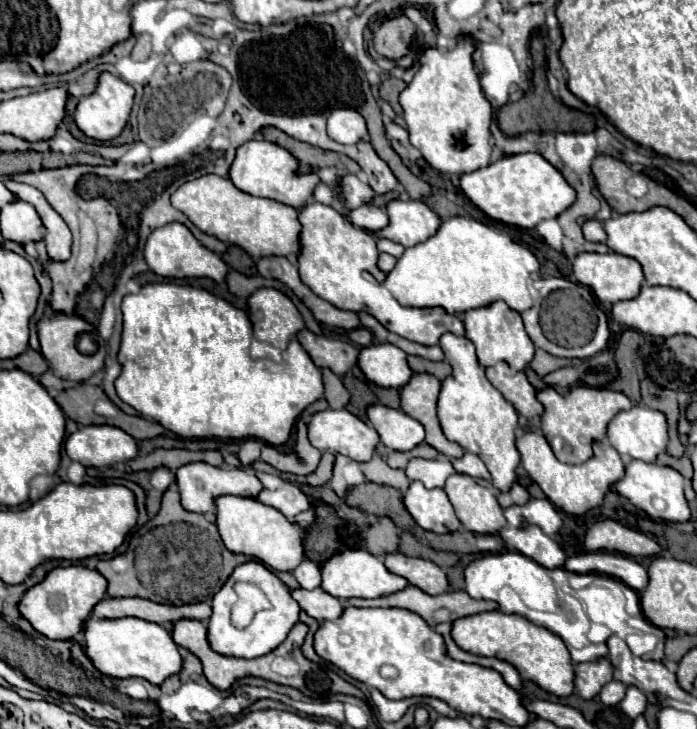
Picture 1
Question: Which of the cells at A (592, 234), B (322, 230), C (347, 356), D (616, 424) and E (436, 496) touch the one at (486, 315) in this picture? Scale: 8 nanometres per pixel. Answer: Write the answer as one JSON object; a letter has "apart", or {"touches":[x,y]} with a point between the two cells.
{"A":"apart","B":{"touches":[462,325]},"C":"apart","D":"apart","E":"apart"}

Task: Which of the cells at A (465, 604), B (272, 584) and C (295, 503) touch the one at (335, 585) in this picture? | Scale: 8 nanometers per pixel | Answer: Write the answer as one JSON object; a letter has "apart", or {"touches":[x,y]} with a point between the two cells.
{"A":{"touches":[376,597]},"B":"apart","C":"apart"}

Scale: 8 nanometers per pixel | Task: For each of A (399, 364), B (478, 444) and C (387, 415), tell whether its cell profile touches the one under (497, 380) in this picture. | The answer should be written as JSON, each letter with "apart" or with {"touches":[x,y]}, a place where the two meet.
{"A":"apart","B":{"touches":[501,393]},"C":"apart"}

